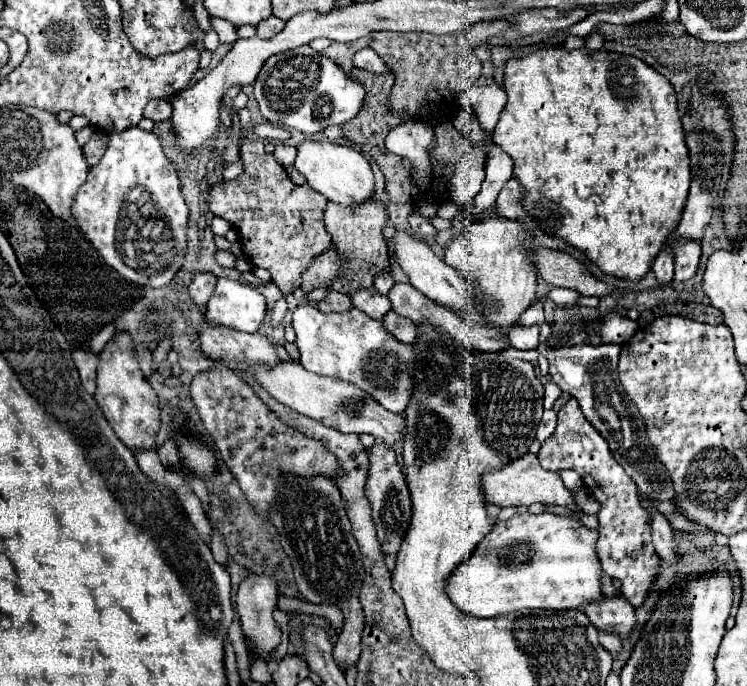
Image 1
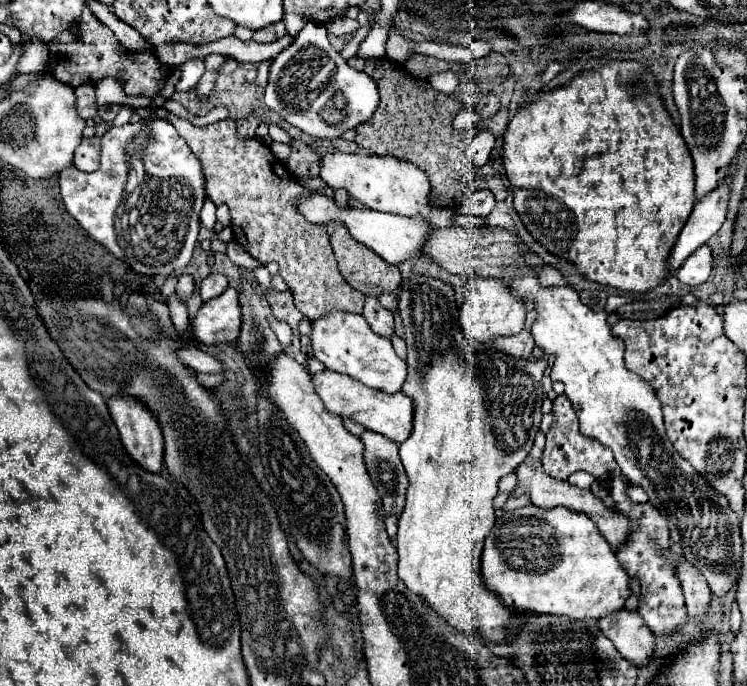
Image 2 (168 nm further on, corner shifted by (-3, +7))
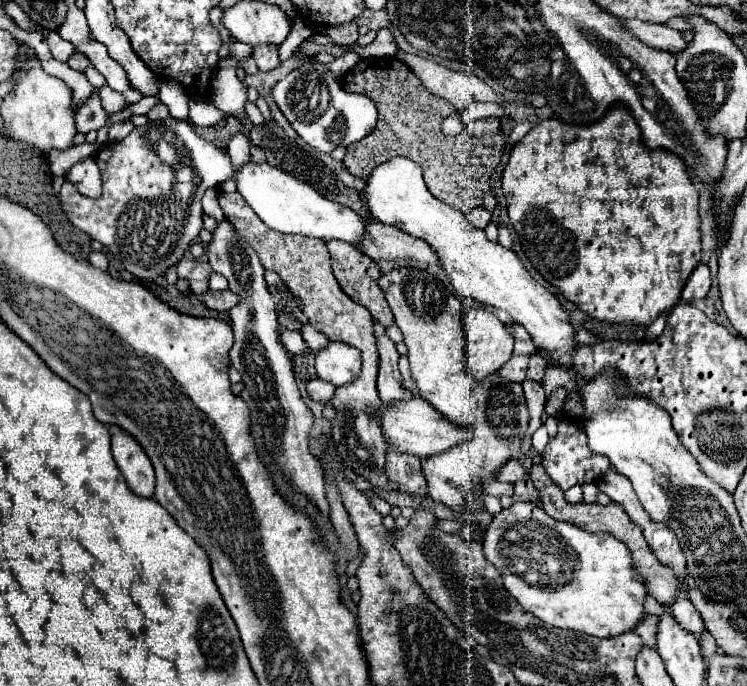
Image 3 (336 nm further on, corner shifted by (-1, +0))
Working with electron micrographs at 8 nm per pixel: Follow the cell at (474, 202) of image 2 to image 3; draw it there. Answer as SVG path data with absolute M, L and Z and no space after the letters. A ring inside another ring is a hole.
M474 208L474 210L470 212L468 220L470 220L470 224L472 224L474 228L484 230L484 228L490 224L490 212L488 212L486 208Z

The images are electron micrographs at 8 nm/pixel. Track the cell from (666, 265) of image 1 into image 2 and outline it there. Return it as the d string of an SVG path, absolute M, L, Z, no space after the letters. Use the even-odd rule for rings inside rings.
M720 183L708 197L704 197L702 201L694 205L666 261L672 273L684 263L688 255L692 255L700 245L704 245L722 227L726 219L728 193L730 193L730 183Z

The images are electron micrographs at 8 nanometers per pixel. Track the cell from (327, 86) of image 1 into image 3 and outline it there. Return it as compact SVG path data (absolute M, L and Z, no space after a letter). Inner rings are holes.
M308 58L302 68L282 78L274 86L272 96L300 138L318 152L330 154L338 146L350 146L362 140L372 132L378 118L376 106L368 96L344 92L338 78L316 58Z

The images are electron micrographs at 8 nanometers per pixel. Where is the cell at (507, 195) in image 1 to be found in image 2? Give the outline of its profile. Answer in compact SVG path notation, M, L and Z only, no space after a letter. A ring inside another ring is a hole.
M388 57L382 59L348 59L358 71L368 73L380 93L380 105L374 111L372 121L364 121L356 127L356 143L364 149L370 149L376 155L396 157L400 161L410 161L418 165L430 181L432 187L432 203L442 208L455 208L472 195L474 191L490 189L494 191L496 201L505 201L508 187L504 187L502 175L494 165L484 165L476 169L470 159L465 157L464 150L468 148L472 131L456 131L452 127L454 116L461 110L462 104L452 95L444 95L430 85L426 89L416 87L414 79L398 65L394 65Z

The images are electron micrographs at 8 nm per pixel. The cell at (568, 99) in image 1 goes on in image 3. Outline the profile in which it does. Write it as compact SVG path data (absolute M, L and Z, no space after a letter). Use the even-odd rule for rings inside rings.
M612 108L594 126L574 126L554 118L534 126L510 150L502 192L532 266L568 302L598 322L650 326L660 314L672 312L682 286L700 264L698 190L676 154L642 146L640 128L626 108Z

